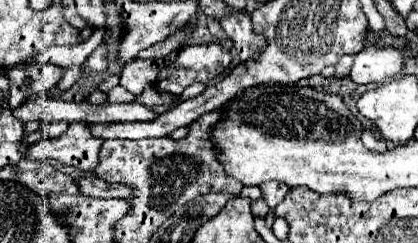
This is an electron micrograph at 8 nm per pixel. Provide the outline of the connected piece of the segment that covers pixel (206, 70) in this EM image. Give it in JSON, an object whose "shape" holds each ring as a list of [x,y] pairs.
{"shape":[[[217,42],[187,44],[177,54],[177,60],[163,68],[157,78],[157,88],[181,94],[195,82],[209,82],[231,66],[231,54]]]}

